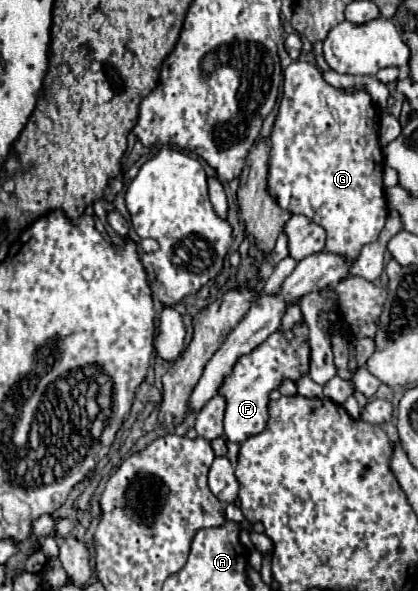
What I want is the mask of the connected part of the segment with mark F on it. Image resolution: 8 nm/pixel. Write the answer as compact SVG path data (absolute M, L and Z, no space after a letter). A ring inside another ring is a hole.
M296 322L290 330L276 330L268 340L258 344L250 354L244 354L236 360L232 374L228 374L218 390L226 400L224 414L224 438L228 442L244 442L250 436L260 434L266 428L270 418L268 402L270 392L278 390L282 382L298 382L310 370L310 344L308 344L308 326L306 322Z

